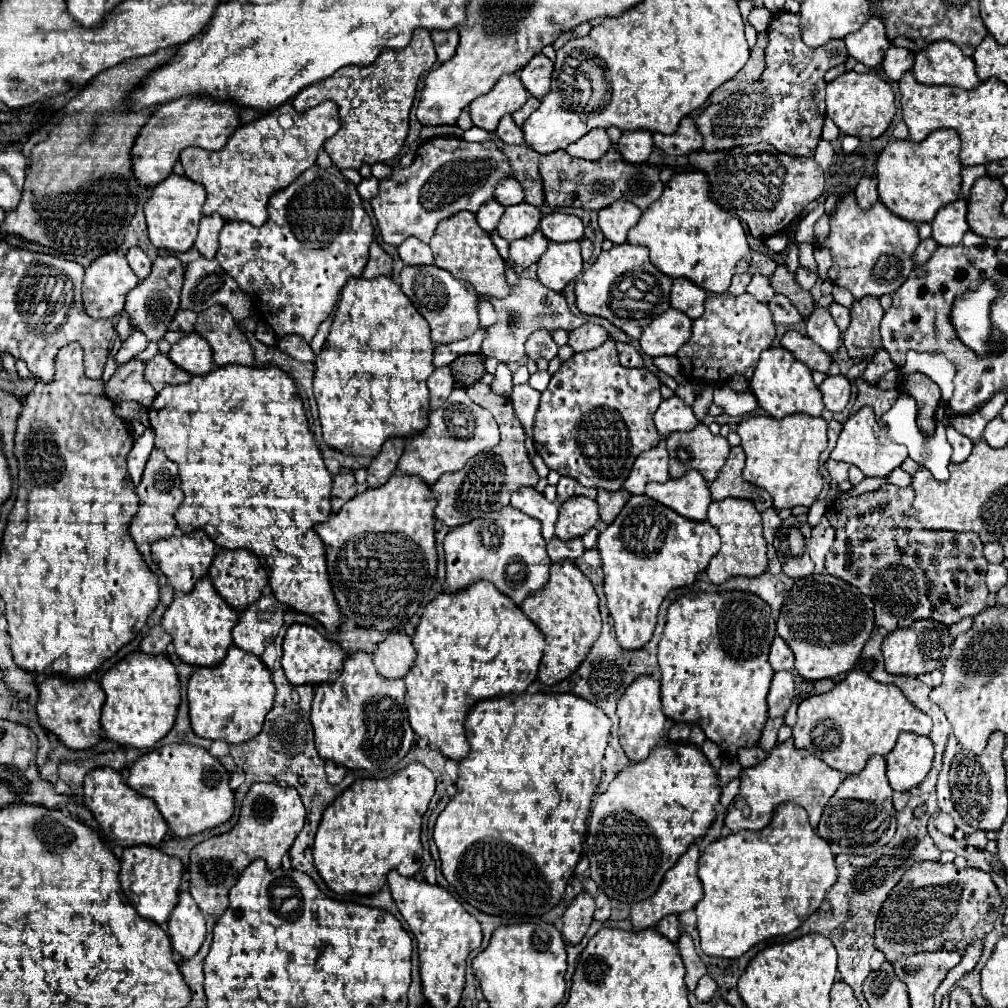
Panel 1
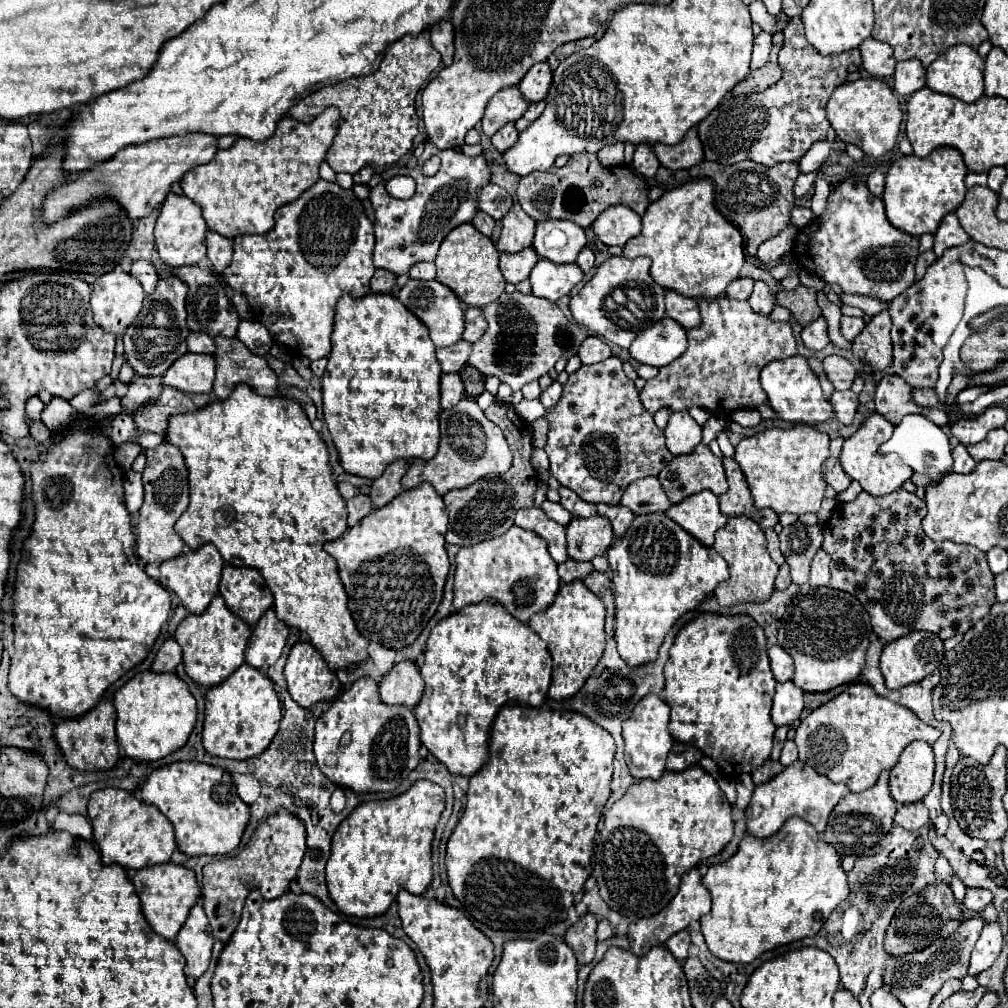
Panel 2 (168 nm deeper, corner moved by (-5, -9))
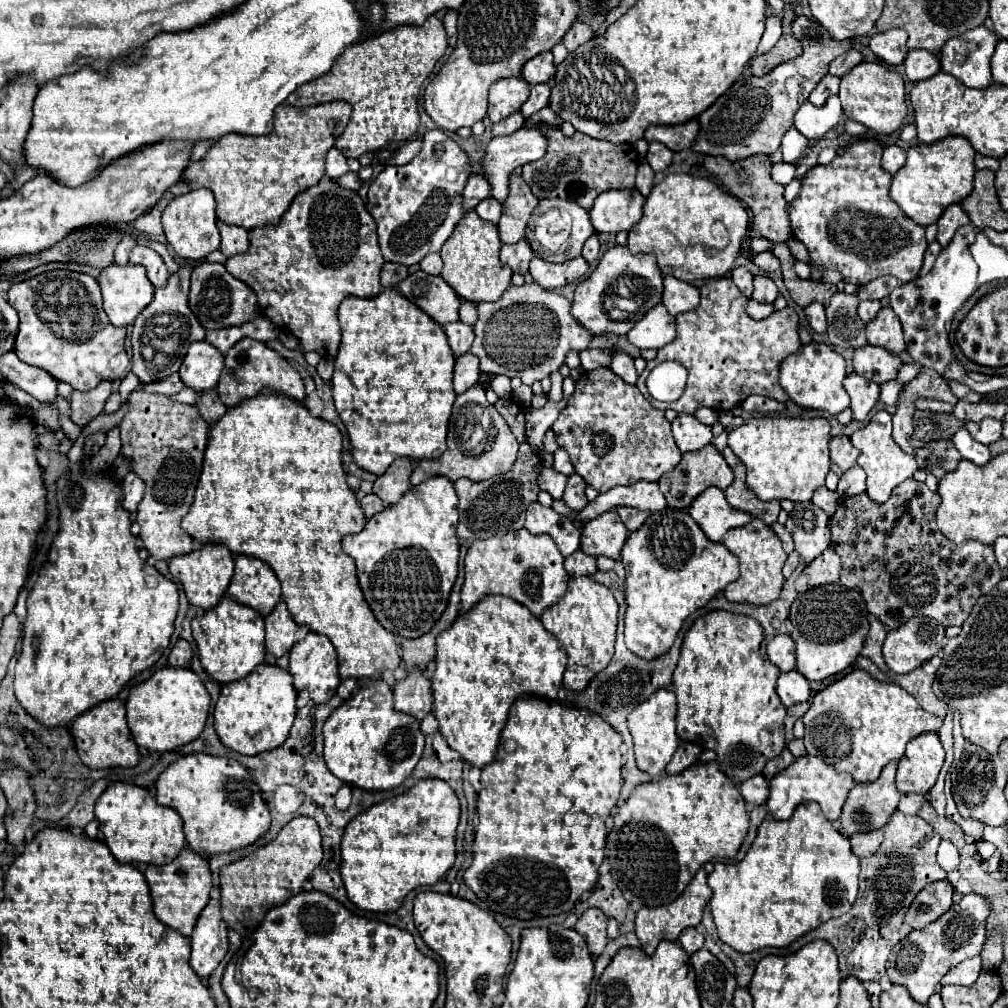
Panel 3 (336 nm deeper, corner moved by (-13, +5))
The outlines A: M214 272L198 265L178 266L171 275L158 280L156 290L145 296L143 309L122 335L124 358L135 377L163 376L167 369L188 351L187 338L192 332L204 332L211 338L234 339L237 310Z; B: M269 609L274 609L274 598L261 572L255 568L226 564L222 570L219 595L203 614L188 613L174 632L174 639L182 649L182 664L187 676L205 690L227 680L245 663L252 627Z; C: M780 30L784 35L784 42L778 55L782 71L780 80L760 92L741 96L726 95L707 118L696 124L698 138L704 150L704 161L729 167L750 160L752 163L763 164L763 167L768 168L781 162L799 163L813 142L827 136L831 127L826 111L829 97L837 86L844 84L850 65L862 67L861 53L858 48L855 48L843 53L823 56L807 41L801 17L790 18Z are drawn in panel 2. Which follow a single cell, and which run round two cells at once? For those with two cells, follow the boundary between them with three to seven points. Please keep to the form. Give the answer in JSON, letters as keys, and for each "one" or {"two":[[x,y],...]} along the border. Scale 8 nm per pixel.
{"A":{"two":[[171,275],[173,274],[178,277],[187,287],[185,294],[185,318],[190,330]]},"B":{"two":[[219,594],[225,605],[251,627]]},"C":"one"}

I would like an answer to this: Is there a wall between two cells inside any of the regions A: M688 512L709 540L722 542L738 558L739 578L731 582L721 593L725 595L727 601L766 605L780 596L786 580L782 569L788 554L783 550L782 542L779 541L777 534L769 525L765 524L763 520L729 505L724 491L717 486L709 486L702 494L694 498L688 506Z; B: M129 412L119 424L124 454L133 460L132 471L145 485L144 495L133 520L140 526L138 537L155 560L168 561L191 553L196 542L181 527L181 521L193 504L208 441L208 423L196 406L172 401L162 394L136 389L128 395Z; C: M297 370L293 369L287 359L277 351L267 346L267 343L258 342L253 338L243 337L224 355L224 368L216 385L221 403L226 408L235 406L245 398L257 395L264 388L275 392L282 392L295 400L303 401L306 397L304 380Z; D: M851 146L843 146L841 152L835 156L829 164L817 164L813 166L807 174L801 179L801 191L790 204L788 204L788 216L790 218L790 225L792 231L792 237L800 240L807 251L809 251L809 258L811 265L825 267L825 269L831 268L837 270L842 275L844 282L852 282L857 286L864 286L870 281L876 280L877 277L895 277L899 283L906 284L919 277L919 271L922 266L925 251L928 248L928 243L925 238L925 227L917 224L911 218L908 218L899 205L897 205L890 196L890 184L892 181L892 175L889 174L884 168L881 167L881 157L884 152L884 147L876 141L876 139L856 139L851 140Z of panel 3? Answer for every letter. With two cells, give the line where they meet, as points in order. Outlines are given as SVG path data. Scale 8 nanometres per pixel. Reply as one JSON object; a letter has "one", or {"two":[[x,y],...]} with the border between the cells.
{"A":{"two":[[753,519],[744,525],[731,527],[723,535],[722,541]]},"B":"one","C":"one","D":"one"}

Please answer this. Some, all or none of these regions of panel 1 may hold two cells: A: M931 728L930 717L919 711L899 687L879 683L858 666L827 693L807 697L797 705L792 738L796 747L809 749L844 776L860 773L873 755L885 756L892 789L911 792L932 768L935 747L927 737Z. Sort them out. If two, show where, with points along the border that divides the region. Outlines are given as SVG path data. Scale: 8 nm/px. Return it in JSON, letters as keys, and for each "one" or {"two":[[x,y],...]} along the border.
{"A":{"two":[[926,736],[915,734],[911,731],[904,731],[895,740],[892,748],[885,756]]}}

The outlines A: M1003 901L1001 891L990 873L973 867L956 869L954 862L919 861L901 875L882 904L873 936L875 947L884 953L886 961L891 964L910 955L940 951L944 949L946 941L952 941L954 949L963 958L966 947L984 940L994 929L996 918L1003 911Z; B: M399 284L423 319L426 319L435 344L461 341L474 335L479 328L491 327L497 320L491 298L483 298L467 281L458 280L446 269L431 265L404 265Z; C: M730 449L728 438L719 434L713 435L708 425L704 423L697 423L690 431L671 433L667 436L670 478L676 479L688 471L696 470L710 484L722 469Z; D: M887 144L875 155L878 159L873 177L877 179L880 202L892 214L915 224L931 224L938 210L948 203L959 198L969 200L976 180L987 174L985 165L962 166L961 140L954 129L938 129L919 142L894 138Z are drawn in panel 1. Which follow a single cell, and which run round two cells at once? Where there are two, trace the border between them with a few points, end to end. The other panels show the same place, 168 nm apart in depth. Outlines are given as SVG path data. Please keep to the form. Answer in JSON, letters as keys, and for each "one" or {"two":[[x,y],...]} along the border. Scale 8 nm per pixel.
{"A":"one","B":{"two":[[482,297],[478,304],[479,325],[481,327]]},"C":"one","D":{"two":[[963,167],[960,171],[961,197]]}}

